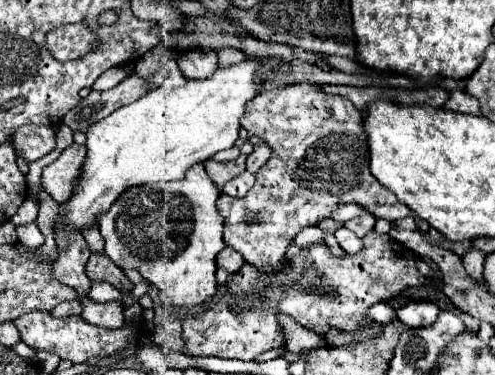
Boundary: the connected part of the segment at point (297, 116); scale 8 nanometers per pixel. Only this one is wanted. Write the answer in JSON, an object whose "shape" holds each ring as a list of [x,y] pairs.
{"shape":[[[310,83],[270,87],[250,101],[248,111],[240,123],[250,135],[256,135],[264,143],[268,143],[272,155],[268,163],[256,173],[256,183],[246,193],[246,197],[236,199],[220,195],[216,205],[220,215],[224,217],[224,243],[240,251],[244,259],[256,265],[260,271],[278,269],[286,261],[286,247],[290,245],[294,235],[306,225],[318,225],[322,219],[330,217],[330,213],[340,205],[356,203],[372,215],[388,221],[396,221],[400,217],[410,215],[410,209],[400,203],[398,197],[384,185],[380,185],[370,173],[368,143],[366,133],[362,129],[362,113],[346,97],[322,93],[320,87],[314,87]]]}

